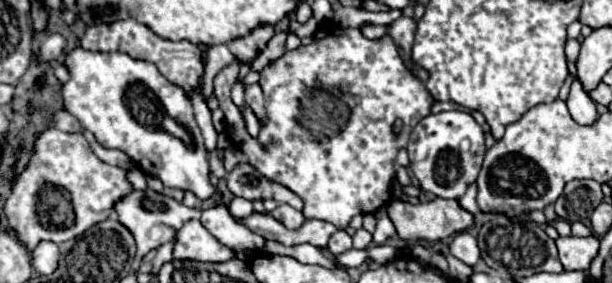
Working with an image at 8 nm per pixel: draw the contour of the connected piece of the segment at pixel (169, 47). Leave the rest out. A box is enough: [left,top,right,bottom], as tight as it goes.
[81,18,203,94]

